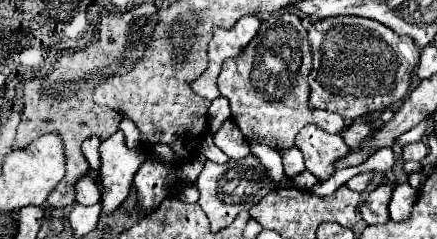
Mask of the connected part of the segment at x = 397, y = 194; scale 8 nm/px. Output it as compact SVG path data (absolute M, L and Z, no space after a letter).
M402 183L394 189L392 193L392 201L390 201L390 219L392 221L404 221L410 217L412 213L412 207L414 207L414 201L418 199L418 191L408 185L408 183Z

